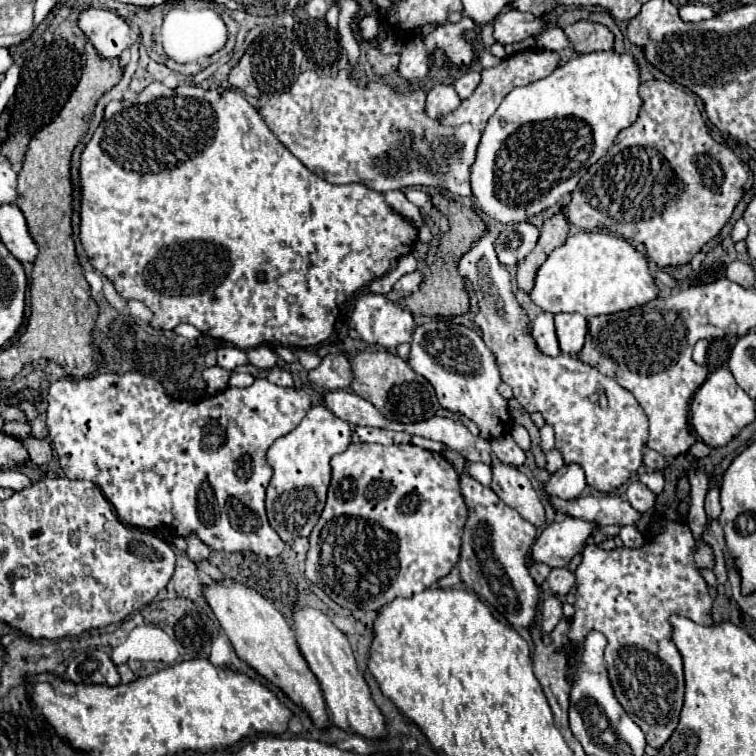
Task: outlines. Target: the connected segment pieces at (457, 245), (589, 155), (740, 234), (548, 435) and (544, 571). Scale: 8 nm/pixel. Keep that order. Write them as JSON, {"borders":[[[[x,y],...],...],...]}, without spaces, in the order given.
{"borders":[[[[438,198],[434,200],[436,208],[448,218],[450,228],[448,232],[442,234],[440,244],[438,244],[438,252],[436,252],[436,262],[432,266],[428,266],[426,270],[422,270],[422,284],[416,292],[412,292],[410,296],[402,298],[402,306],[412,312],[412,314],[422,314],[422,316],[462,316],[468,312],[468,294],[462,282],[462,276],[456,270],[458,258],[468,252],[468,248],[480,238],[480,232],[486,230],[482,218],[472,212],[470,208],[462,206],[456,200],[446,200],[446,198]]],[[[608,50],[578,54],[576,58],[556,68],[550,76],[528,86],[514,88],[502,100],[496,114],[488,120],[488,126],[480,140],[470,180],[476,206],[494,220],[512,224],[566,202],[578,180],[596,160],[608,152],[620,130],[634,124],[640,116],[644,104],[638,92],[640,84],[638,60],[632,54],[618,54],[614,50]]],[[[740,218],[736,224],[734,224],[730,238],[732,238],[732,242],[740,242],[740,240],[744,240],[746,236],[748,236],[748,224],[744,222],[743,218]]],[[[546,424],[540,429],[540,438],[540,447],[545,453],[554,448],[555,434],[553,428],[550,425]]],[[[534,562],[534,564],[530,564],[530,574],[532,574],[534,582],[540,586],[546,580],[546,576],[550,574],[550,566],[546,566],[542,562]]]]}

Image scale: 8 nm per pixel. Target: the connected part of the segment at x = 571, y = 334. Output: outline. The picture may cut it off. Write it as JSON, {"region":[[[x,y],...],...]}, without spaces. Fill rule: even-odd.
{"region":[[[560,314],[556,320],[556,336],[560,340],[560,350],[566,354],[578,354],[584,348],[588,334],[588,320],[580,314]]]}

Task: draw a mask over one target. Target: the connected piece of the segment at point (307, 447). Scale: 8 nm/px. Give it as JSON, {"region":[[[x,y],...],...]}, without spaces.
{"region":[[[314,406],[288,436],[282,436],[270,446],[266,460],[274,474],[266,490],[266,510],[272,528],[284,542],[292,542],[298,536],[310,536],[326,502],[332,476],[330,458],[344,452],[350,446],[350,438],[352,428],[348,422],[332,416],[326,408]]]}

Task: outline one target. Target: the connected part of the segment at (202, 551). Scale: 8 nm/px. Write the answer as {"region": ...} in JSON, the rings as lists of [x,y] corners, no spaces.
{"region":[[[194,532],[186,538],[186,542],[188,542],[186,552],[188,552],[188,558],[190,558],[192,562],[200,562],[200,560],[206,560],[206,558],[208,558],[210,548],[208,548]]]}

